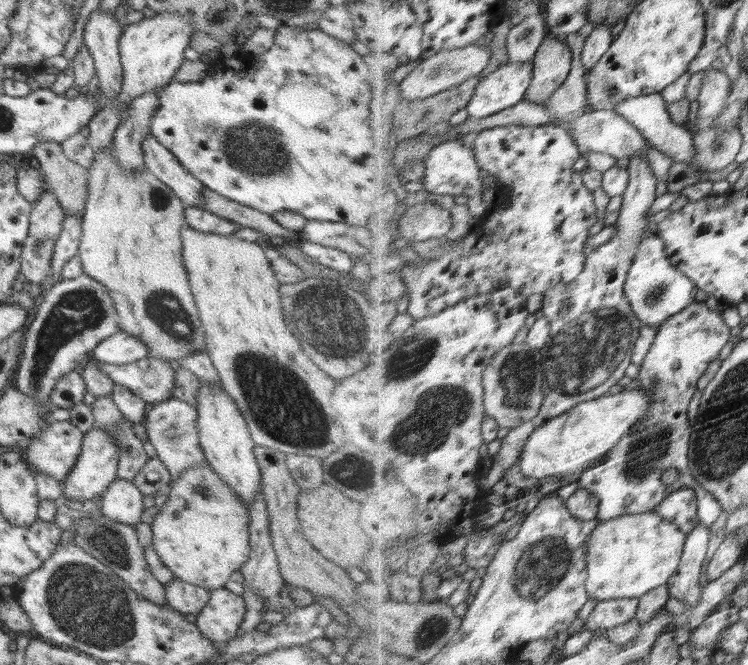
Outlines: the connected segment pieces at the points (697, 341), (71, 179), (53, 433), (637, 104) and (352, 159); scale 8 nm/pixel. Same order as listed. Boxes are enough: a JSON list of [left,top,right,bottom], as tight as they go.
[[579,301,732,527],[30,140,89,214],[22,420,83,485],[616,94,697,164],[150,24,392,226]]

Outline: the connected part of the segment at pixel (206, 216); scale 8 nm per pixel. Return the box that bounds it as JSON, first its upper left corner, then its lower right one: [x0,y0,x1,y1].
[184,206,241,235]

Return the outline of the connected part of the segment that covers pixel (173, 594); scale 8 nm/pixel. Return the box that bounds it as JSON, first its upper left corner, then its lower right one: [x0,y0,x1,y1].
[164,577,210,615]

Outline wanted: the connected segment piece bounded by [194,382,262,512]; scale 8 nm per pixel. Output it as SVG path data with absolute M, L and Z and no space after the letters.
M201 382L194 407L198 412L196 424L206 462L220 476L222 482L229 484L228 490L238 496L246 512L250 512L250 504L262 495L262 476L254 456L255 445L239 406L222 387Z

